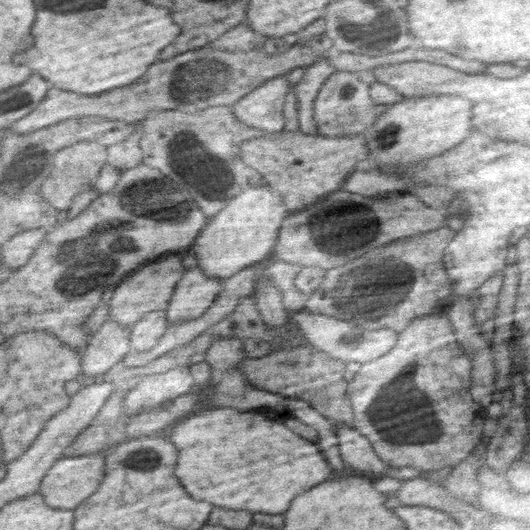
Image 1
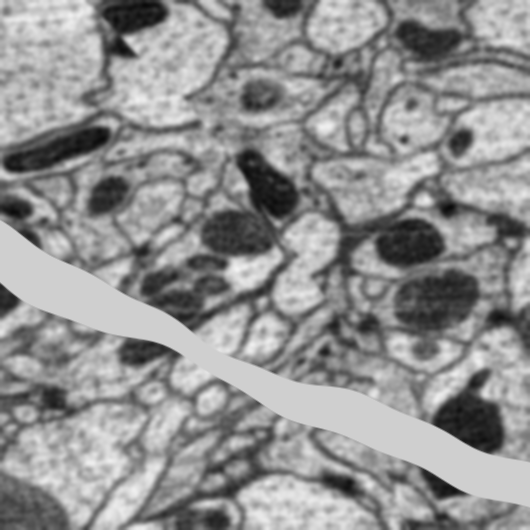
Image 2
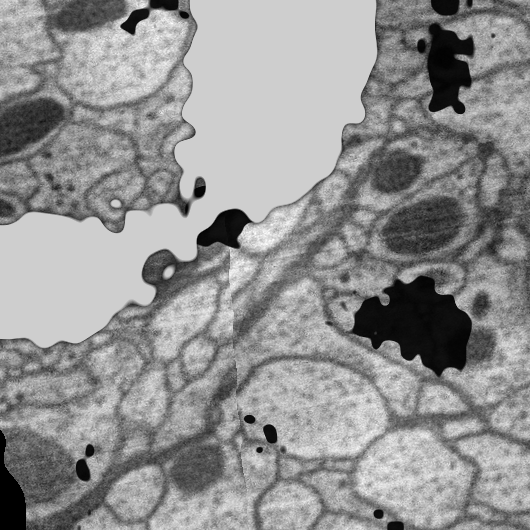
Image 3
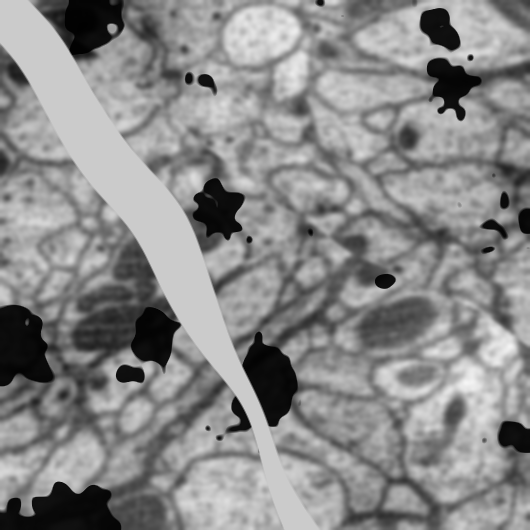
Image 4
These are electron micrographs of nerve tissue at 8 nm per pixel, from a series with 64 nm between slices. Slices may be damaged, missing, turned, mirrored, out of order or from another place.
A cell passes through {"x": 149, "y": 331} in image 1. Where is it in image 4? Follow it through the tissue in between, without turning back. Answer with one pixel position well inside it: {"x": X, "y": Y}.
{"x": 133, "y": 419}

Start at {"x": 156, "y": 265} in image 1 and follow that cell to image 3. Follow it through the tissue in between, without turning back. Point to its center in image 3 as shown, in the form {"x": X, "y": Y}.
{"x": 187, "y": 314}

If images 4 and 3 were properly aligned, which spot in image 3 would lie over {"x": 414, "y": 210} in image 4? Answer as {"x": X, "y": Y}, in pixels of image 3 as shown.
{"x": 459, "y": 126}

